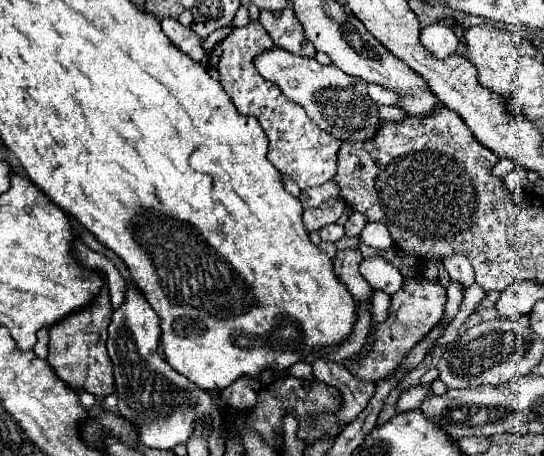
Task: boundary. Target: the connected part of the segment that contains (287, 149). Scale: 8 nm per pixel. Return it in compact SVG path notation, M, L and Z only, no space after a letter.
M250 22L244 28L236 28L226 40L222 40L211 50L209 63L206 66L209 74L215 77L230 96L232 104L240 114L256 116L260 126L264 128L270 146L268 160L276 166L278 172L288 174L300 188L304 186L320 186L334 178L336 174L336 152L340 148L340 140L334 140L328 132L322 132L304 112L300 104L290 102L282 96L280 88L262 78L254 68L254 58L262 52L274 48L272 38L266 34L262 24Z

